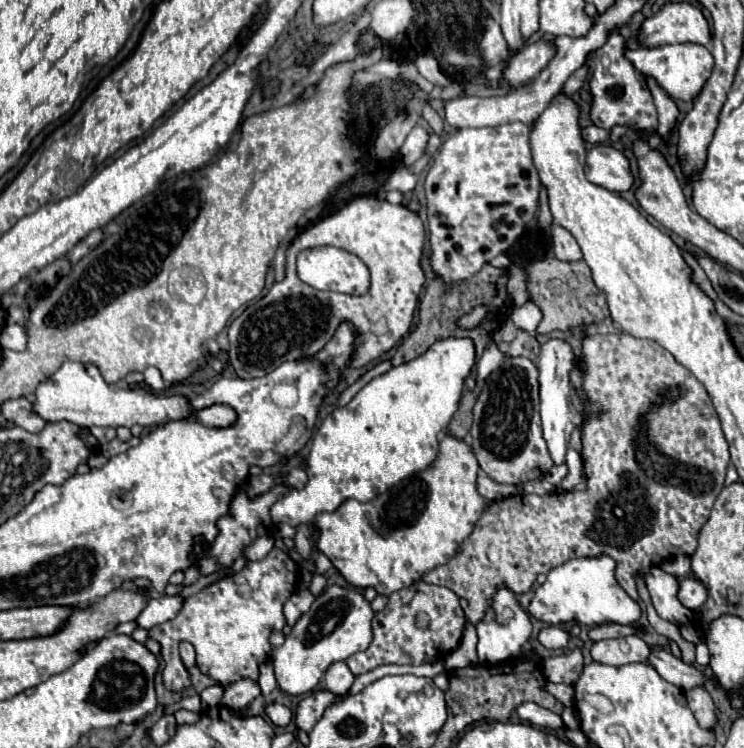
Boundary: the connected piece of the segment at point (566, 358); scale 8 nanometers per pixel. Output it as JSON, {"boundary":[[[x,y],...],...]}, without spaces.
{"boundary":[[[549,339],[539,353],[537,369],[539,369],[539,395],[541,395],[541,421],[543,421],[543,437],[549,449],[549,455],[555,465],[565,463],[565,455],[569,449],[571,431],[583,423],[581,413],[577,413],[569,399],[569,375],[575,367],[577,357],[571,345],[565,339]]]}

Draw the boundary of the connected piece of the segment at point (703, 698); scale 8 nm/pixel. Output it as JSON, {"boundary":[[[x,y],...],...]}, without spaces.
{"boundary":[[[693,687],[685,691],[685,699],[689,703],[689,709],[697,717],[699,725],[705,729],[713,729],[717,721],[717,713],[715,713],[715,703],[711,695],[705,691],[705,687]]]}

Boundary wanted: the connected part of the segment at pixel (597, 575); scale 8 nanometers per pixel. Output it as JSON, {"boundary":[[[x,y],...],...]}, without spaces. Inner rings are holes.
{"boundary":[[[609,557],[573,559],[565,561],[565,565],[555,567],[547,575],[547,581],[535,589],[527,611],[531,617],[549,625],[575,621],[587,627],[597,627],[603,623],[631,625],[641,615],[639,605],[617,585],[613,577],[613,561],[609,561]]]}

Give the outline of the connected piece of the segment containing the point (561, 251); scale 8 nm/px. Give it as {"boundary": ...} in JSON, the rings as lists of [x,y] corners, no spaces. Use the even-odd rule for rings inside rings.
{"boundary":[[[553,223],[549,227],[549,233],[551,233],[551,243],[553,243],[557,259],[561,259],[561,261],[579,261],[581,259],[581,249],[579,249],[575,237],[565,227]]]}

